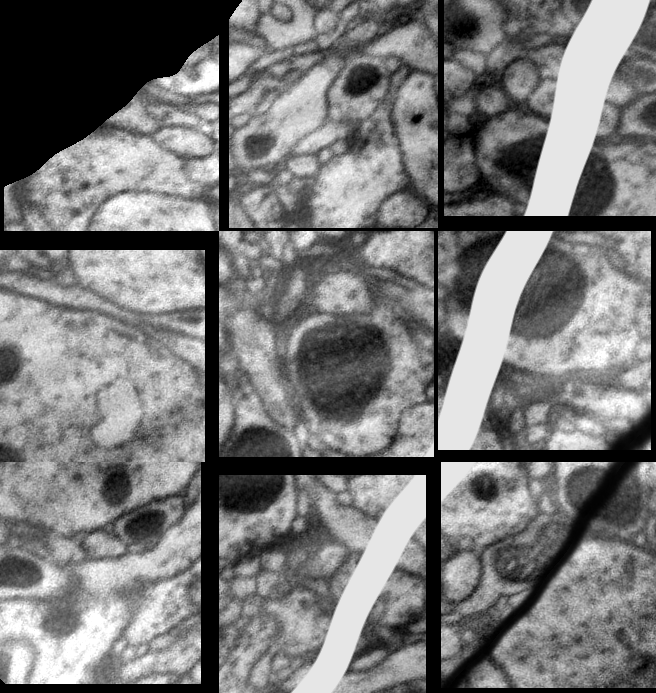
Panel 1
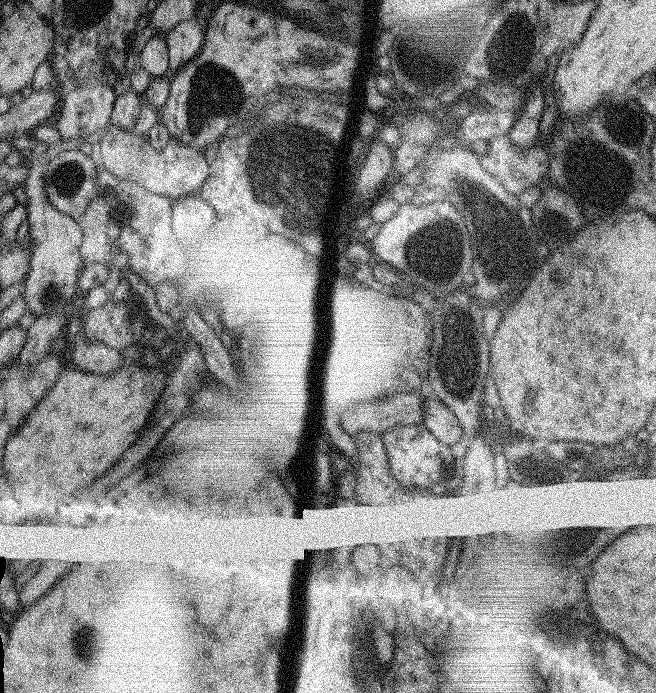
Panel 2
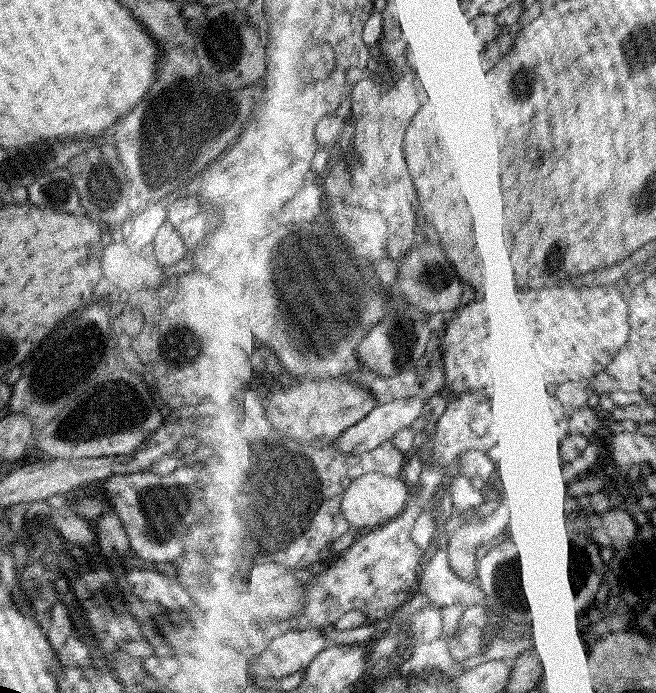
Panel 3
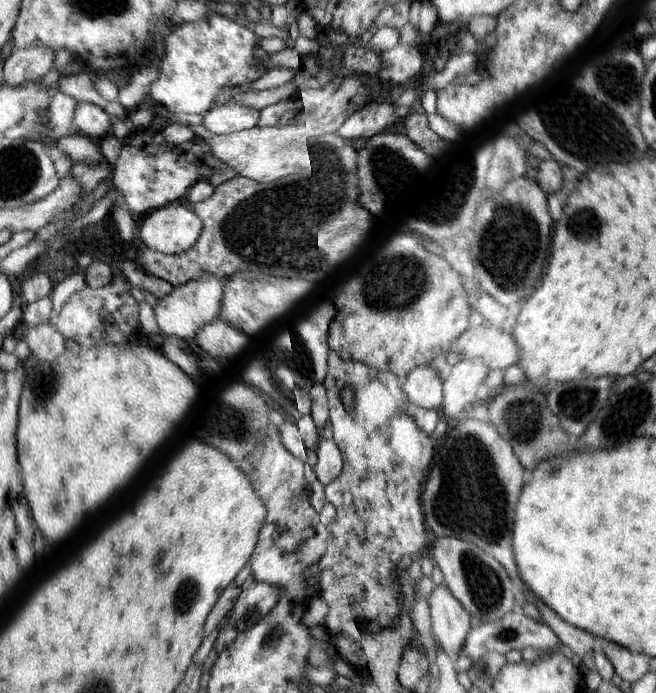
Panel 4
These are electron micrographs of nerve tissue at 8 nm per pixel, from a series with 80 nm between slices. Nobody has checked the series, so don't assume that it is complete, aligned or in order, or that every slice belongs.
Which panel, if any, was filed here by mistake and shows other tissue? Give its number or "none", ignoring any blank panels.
none

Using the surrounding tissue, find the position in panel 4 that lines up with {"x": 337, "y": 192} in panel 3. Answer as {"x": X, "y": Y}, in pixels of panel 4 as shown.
{"x": 309, "y": 421}

